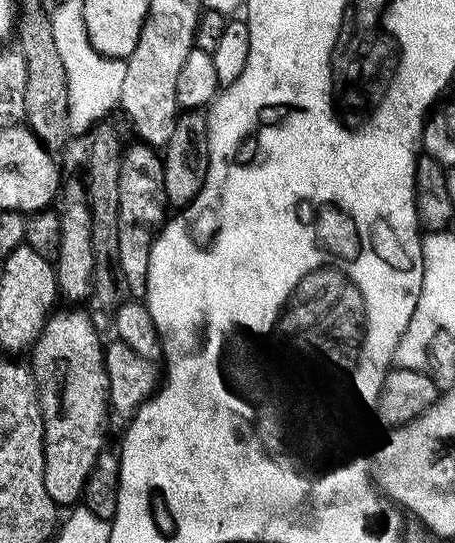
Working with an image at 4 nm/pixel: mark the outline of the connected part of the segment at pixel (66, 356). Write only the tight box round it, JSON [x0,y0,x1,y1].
[31,310,111,506]

